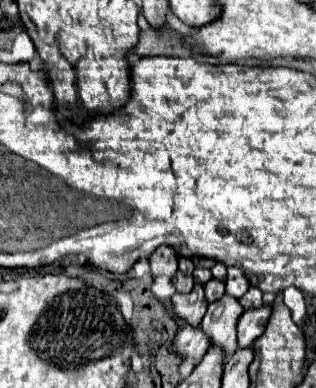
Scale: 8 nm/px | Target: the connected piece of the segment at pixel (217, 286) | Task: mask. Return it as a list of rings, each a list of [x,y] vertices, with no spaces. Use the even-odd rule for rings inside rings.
[[[211,279],[211,281],[205,283],[205,299],[207,299],[207,303],[217,301],[219,297],[223,297],[223,293],[225,293],[225,283],[223,281]]]

